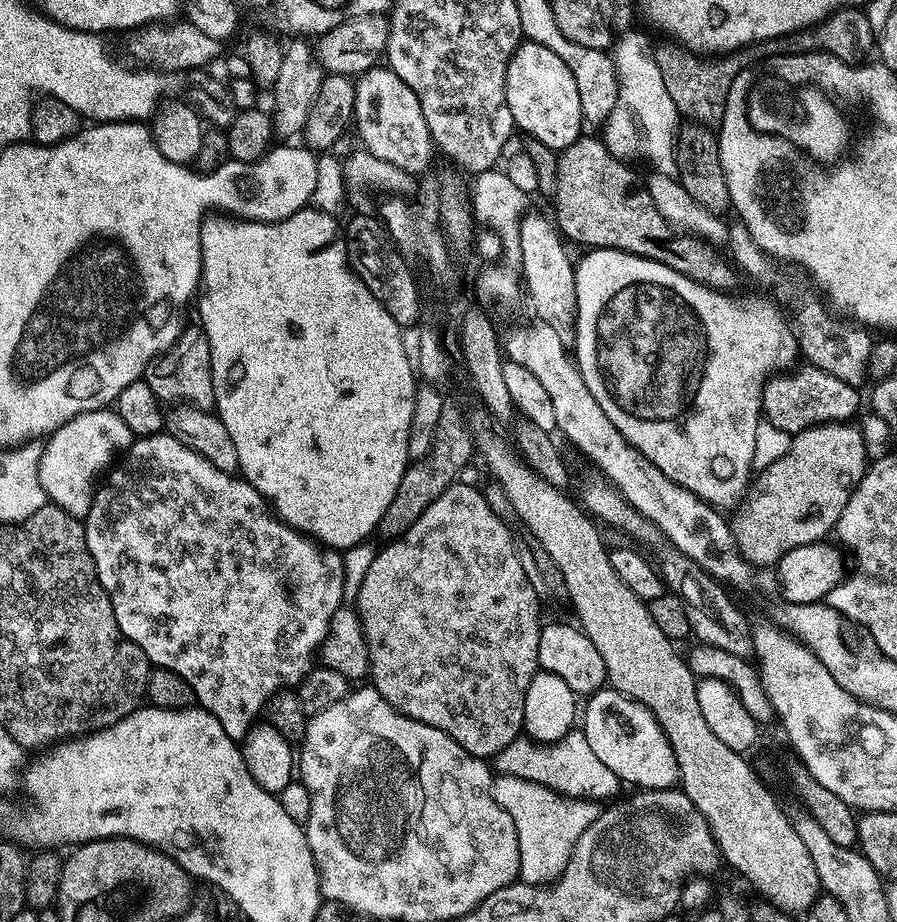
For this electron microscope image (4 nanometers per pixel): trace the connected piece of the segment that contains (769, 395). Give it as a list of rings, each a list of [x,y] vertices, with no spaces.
[[[811,366],[803,367],[773,375],[764,387],[762,412],[772,424],[795,434],[812,428],[815,424],[851,421],[861,411],[861,389],[842,382],[842,378],[834,378],[834,374],[826,374],[826,370],[818,370]]]

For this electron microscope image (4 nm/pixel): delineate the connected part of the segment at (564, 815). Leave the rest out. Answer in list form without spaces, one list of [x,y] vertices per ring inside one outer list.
[[[499,774],[492,777],[492,793],[494,802],[514,818],[514,830],[518,830],[519,879],[525,884],[553,883],[566,870],[570,854],[578,838],[582,838],[582,830],[594,822],[597,801],[566,796],[526,778]]]

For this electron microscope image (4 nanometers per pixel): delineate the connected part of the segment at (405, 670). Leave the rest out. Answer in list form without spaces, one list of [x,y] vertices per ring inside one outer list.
[[[457,482],[452,484],[446,490],[442,490],[442,494],[438,494],[438,498],[434,498],[434,502],[430,502],[430,506],[426,506],[426,510],[422,510],[422,518],[418,518],[418,522],[414,522],[414,526],[410,526],[410,530],[406,530],[406,534],[399,536],[397,540],[385,543],[384,549],[377,551],[373,558],[370,568],[366,572],[366,576],[362,579],[361,589],[358,590],[357,598],[354,603],[356,615],[362,622],[362,630],[366,634],[366,642],[368,643],[368,653],[370,654],[370,666],[368,667],[368,676],[370,677],[371,687],[378,690],[378,694],[382,694],[382,698],[386,698],[386,702],[390,702],[390,706],[394,711],[400,712],[404,716],[414,718],[418,722],[426,722],[426,726],[434,726],[438,730],[442,730],[446,734],[450,734],[450,738],[454,738],[454,742],[458,742],[472,756],[481,758],[495,758],[506,746],[510,746],[510,742],[514,742],[516,737],[521,735],[524,727],[523,710],[525,709],[526,692],[529,689],[530,682],[540,668],[538,662],[538,638],[540,637],[540,629],[542,627],[542,619],[540,620],[540,600],[536,597],[538,588],[531,584],[526,578],[525,572],[522,571],[522,562],[518,562],[518,554],[516,553],[517,541],[512,540],[512,532],[504,525],[504,520],[498,513],[492,509],[492,504],[475,488],[472,484],[464,484],[465,482]]]

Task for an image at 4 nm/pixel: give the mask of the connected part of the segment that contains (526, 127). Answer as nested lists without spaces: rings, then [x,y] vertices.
[[[522,42],[510,58],[506,70],[506,102],[510,106],[513,125],[527,137],[557,150],[580,139],[586,121],[578,98],[578,82],[570,74],[570,66],[541,44]]]

